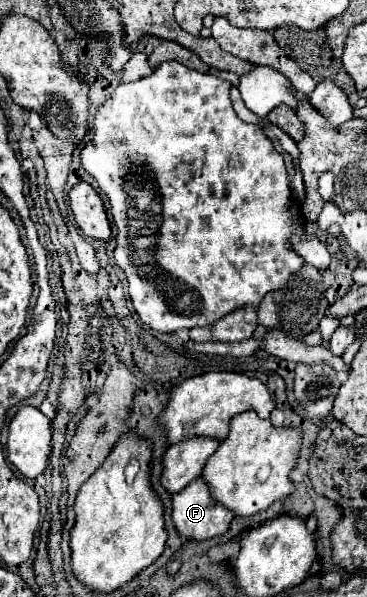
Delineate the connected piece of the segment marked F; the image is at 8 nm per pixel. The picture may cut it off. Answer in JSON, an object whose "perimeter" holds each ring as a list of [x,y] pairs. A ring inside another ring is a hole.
{"perimeter":[[[202,477],[194,479],[182,491],[172,495],[172,519],[184,539],[212,539],[224,535],[234,519],[234,513],[214,501],[210,487]]]}

